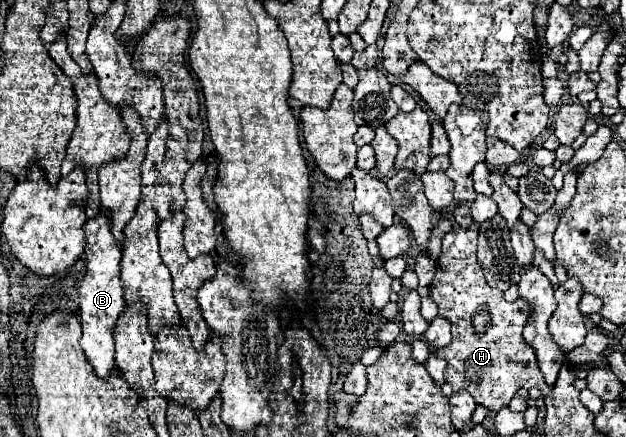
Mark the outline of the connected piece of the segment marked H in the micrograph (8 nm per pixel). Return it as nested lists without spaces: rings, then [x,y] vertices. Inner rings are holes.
[[[477,223],[467,229],[455,225],[453,231],[443,237],[443,251],[437,259],[437,271],[429,287],[429,295],[439,305],[439,315],[451,321],[453,341],[435,353],[447,361],[445,381],[451,383],[455,391],[465,389],[479,405],[499,411],[509,405],[511,397],[521,387],[537,387],[543,397],[551,395],[553,387],[545,383],[535,349],[527,345],[521,335],[531,313],[529,305],[521,297],[511,303],[505,301],[503,293],[499,289],[491,289],[481,273],[475,259],[477,229]]]

